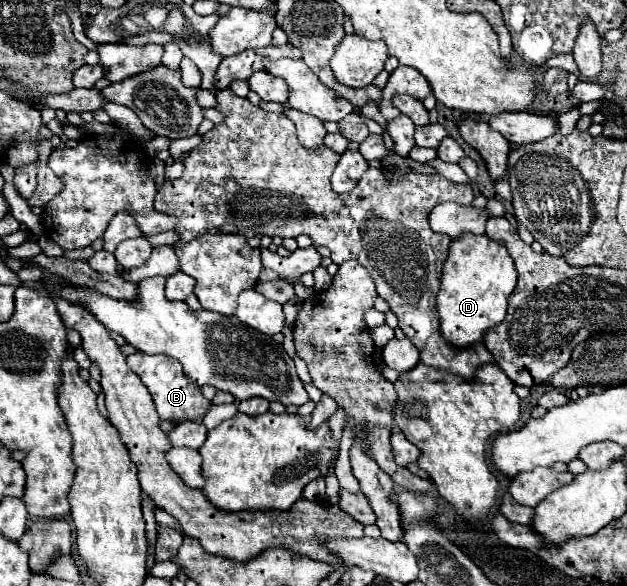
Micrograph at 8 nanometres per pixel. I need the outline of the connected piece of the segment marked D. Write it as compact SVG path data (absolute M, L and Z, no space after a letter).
M465 232L459 238L455 238L451 248L449 248L449 256L445 260L445 266L443 266L441 288L439 288L439 294L437 294L437 310L439 310L443 338L457 348L467 348L475 342L481 342L483 332L487 328L499 324L505 318L507 298L513 292L515 284L517 284L517 270L515 270L513 258L509 256L505 244L499 244L499 242L491 240L487 234L475 236L471 232Z

